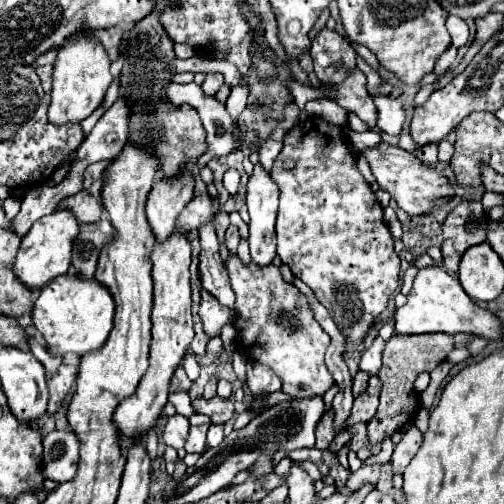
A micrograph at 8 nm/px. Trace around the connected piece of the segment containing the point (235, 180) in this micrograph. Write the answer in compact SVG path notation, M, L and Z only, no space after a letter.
M228 170L228 172L224 174L224 188L226 188L232 196L236 196L238 186L240 186L240 174L238 174L238 170Z

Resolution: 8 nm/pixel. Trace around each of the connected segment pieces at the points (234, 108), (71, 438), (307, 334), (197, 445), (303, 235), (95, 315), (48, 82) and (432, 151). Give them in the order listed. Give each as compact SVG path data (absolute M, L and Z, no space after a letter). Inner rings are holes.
M238 84L236 88L232 88L230 98L226 100L226 110L234 116L234 120L238 120L240 112L246 108L246 96L248 96L248 88L244 84Z
M54 430L42 438L42 474L56 484L68 482L78 472L78 440L70 430Z
M230 256L230 260L226 262L226 270L236 292L236 304L232 310L222 308L214 300L214 296L202 290L200 318L204 324L204 332L208 336L220 336L222 326L230 324L230 316L236 316L236 340L240 352L270 366L282 378L282 390L286 394L292 394L294 398L324 396L334 386L334 378L324 364L324 352L330 344L330 336L314 320L306 296L300 294L296 286L286 284L276 266L258 268L254 262L250 266L244 266L236 256ZM246 334L250 336L250 340L254 340L254 344L244 346L240 342L240 338L244 338Z
M200 424L200 426L192 426L188 432L188 440L184 444L186 452L202 452L204 444L206 444L206 432L208 432L210 424Z
M314 116L292 126L284 136L284 148L274 160L270 176L280 190L280 210L276 220L278 258L290 266L294 276L314 290L316 298L330 310L336 326L346 334L346 348L354 350L372 328L374 320L386 310L390 296L398 288L400 258L394 252L394 238L384 222L384 210L376 200L376 194L370 190L370 184L356 168L356 156L350 150L346 126ZM286 158L296 160L296 168L290 172L282 168Z
M66 274L58 280L52 280L38 296L32 308L32 320L38 332L42 334L46 348L54 356L76 354L84 356L88 352L100 350L108 340L112 330L114 300L106 288L96 284L96 280L82 280L80 276Z
M46 64L46 66L36 66L36 72L40 76L40 82L42 82L42 88L44 90L50 90L52 86L52 66Z
M424 144L424 146L420 146L420 148L416 150L416 156L418 156L424 164L428 164L428 166L432 166L432 164L438 162L436 154L438 154L438 144Z

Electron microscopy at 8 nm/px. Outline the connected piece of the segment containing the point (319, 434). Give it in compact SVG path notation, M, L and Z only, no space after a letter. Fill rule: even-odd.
M330 410L316 424L316 448L322 448L322 450L328 448L328 444L332 442L334 436L336 436L336 432L334 432L334 410Z

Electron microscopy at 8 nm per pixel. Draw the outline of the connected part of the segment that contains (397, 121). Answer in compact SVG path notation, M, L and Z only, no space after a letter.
M378 94L374 98L374 104L378 108L378 128L390 136L398 136L406 120L404 104L398 98L386 94Z

